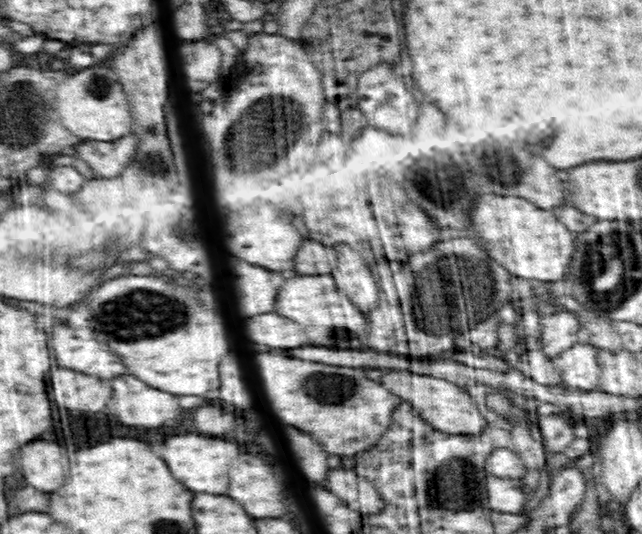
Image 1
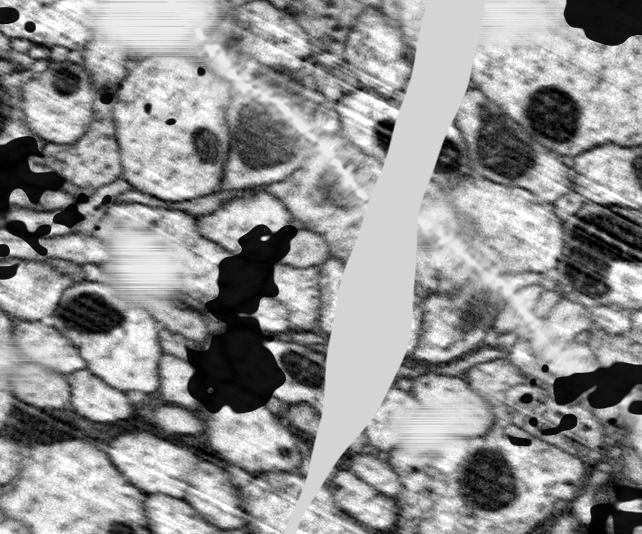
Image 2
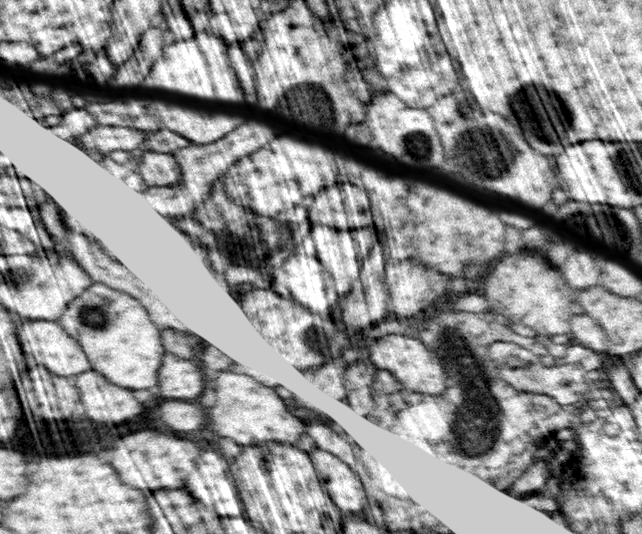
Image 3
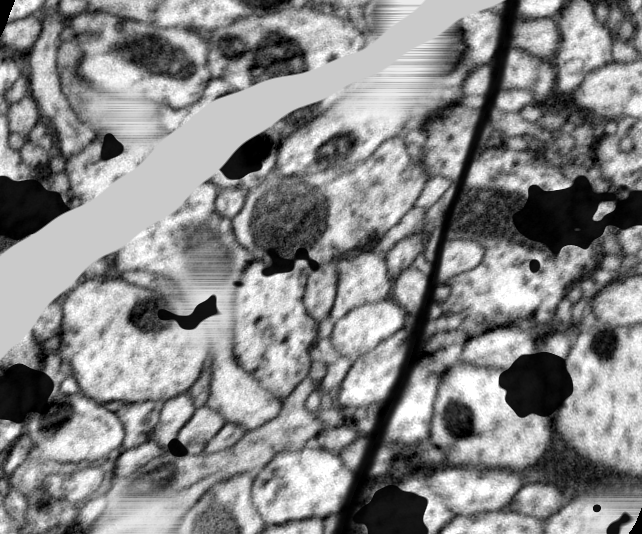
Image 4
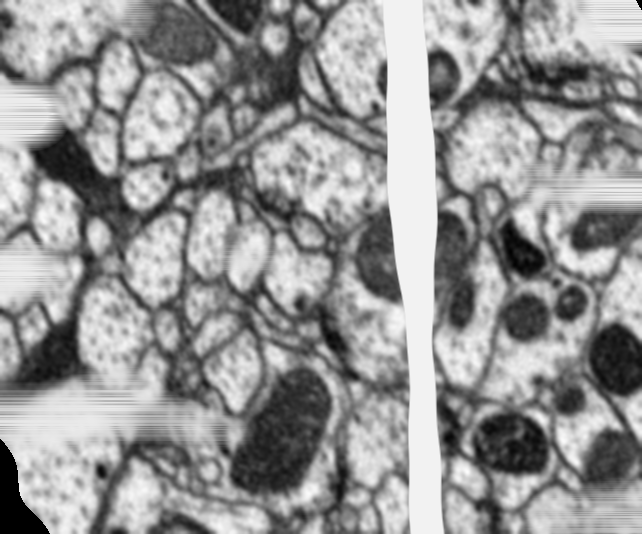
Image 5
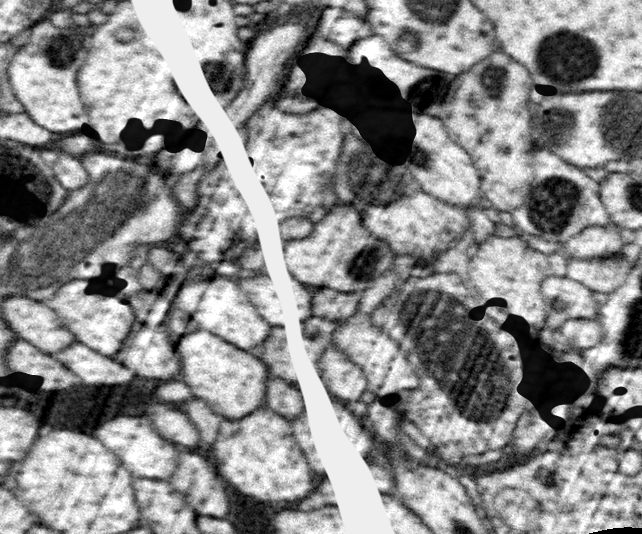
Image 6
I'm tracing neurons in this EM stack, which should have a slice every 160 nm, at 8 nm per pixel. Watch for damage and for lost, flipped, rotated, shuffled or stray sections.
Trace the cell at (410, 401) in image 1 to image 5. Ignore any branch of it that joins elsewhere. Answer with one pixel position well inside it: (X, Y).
(234, 373)

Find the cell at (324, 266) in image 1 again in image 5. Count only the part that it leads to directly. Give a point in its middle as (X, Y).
(309, 233)

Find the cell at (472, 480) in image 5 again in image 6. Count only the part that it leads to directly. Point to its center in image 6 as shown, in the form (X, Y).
(598, 241)

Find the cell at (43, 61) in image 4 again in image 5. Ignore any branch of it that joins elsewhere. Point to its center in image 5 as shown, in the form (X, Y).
(553, 122)

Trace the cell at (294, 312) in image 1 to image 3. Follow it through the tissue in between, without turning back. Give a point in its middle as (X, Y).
(345, 254)

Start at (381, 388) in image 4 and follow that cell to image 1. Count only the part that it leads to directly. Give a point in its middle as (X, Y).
(351, 416)

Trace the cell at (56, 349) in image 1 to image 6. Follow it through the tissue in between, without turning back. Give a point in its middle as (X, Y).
(36, 323)

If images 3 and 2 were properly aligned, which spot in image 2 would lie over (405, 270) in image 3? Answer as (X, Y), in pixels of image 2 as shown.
(431, 315)

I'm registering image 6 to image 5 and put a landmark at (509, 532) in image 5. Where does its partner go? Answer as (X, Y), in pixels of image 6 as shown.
(641, 257)

